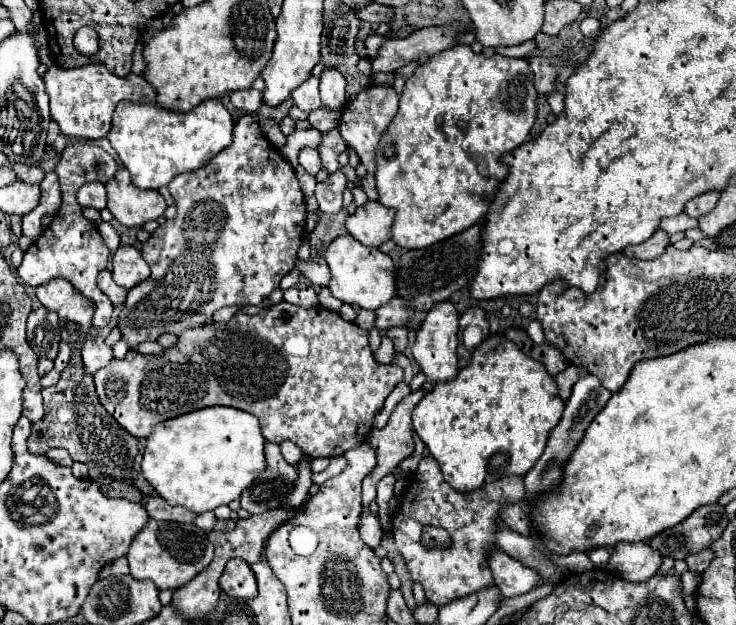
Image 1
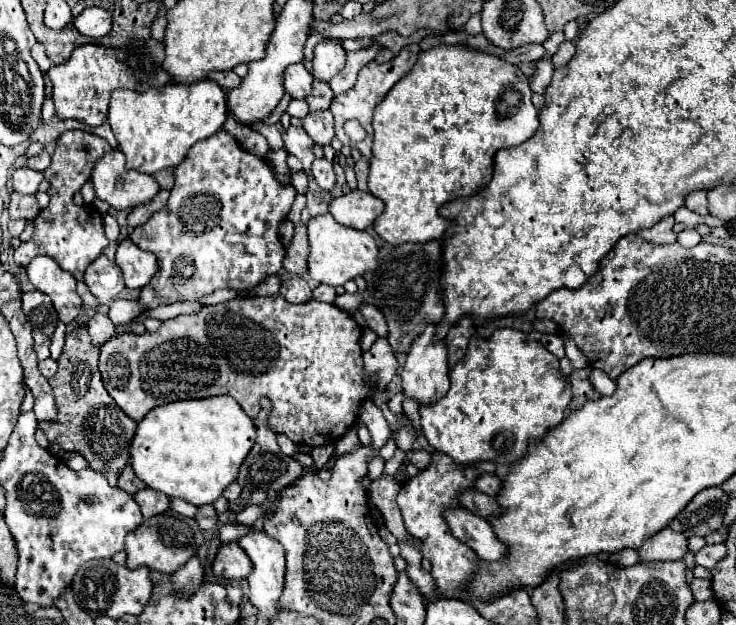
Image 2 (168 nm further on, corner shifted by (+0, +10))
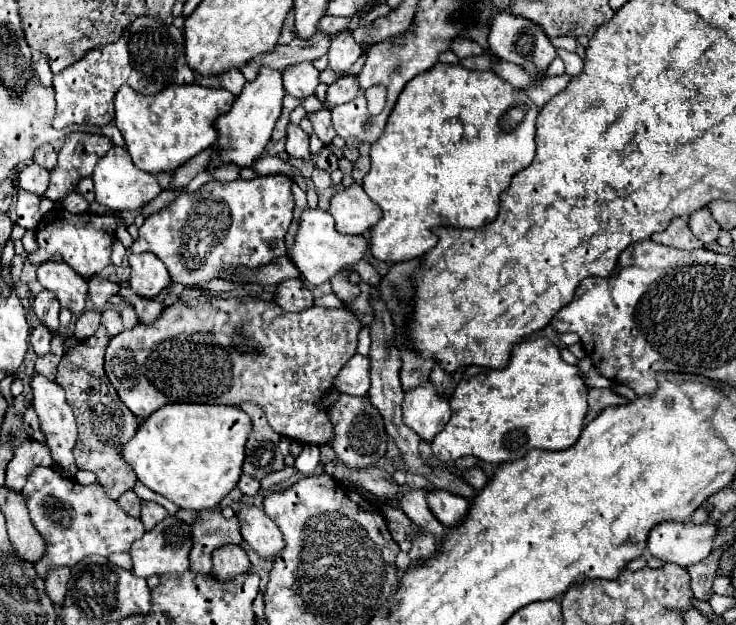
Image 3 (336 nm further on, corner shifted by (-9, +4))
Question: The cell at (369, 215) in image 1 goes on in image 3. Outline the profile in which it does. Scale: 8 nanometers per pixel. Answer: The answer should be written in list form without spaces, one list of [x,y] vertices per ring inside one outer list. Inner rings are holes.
[[[359,184],[337,192],[331,198],[329,214],[335,218],[335,228],[341,234],[365,234],[381,218],[379,206],[369,200]]]

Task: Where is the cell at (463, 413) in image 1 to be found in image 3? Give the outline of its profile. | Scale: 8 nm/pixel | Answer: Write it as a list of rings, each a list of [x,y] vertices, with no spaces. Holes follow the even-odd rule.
[[[529,338],[515,346],[509,366],[503,370],[493,368],[467,368],[463,380],[457,384],[453,396],[449,398],[451,420],[433,438],[433,454],[441,462],[455,462],[461,456],[473,456],[483,462],[503,464],[519,460],[531,448],[543,450],[565,450],[579,440],[583,430],[583,420],[587,414],[587,388],[579,378],[577,366],[567,364],[557,346],[547,338]]]

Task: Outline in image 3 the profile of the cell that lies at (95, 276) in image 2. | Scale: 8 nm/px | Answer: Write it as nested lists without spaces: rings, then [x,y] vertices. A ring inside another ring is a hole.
[[[99,276],[89,278],[89,296],[95,308],[103,308],[117,292],[119,292],[119,286],[115,282],[109,282]]]

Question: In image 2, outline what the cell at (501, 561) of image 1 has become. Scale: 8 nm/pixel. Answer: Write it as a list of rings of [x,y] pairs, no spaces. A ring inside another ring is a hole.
[[[466,508],[458,510],[448,510],[446,512],[446,522],[454,536],[474,548],[474,552],[484,560],[484,562],[500,562],[508,554],[508,546],[498,540],[494,534],[490,522],[482,520],[480,516],[468,512]]]

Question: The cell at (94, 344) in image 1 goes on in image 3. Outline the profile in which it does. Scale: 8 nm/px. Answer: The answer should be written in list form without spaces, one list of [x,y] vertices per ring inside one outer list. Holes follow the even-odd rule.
[[[111,308],[111,310],[105,310],[105,312],[101,314],[101,322],[103,322],[103,326],[107,328],[109,336],[117,336],[119,332],[123,332],[121,314],[119,314],[115,308]]]

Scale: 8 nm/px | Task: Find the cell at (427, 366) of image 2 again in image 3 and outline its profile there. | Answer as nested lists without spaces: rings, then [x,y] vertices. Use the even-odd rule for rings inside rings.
[[[431,382],[407,392],[403,400],[403,422],[423,440],[431,442],[451,416],[449,400],[439,398]]]

